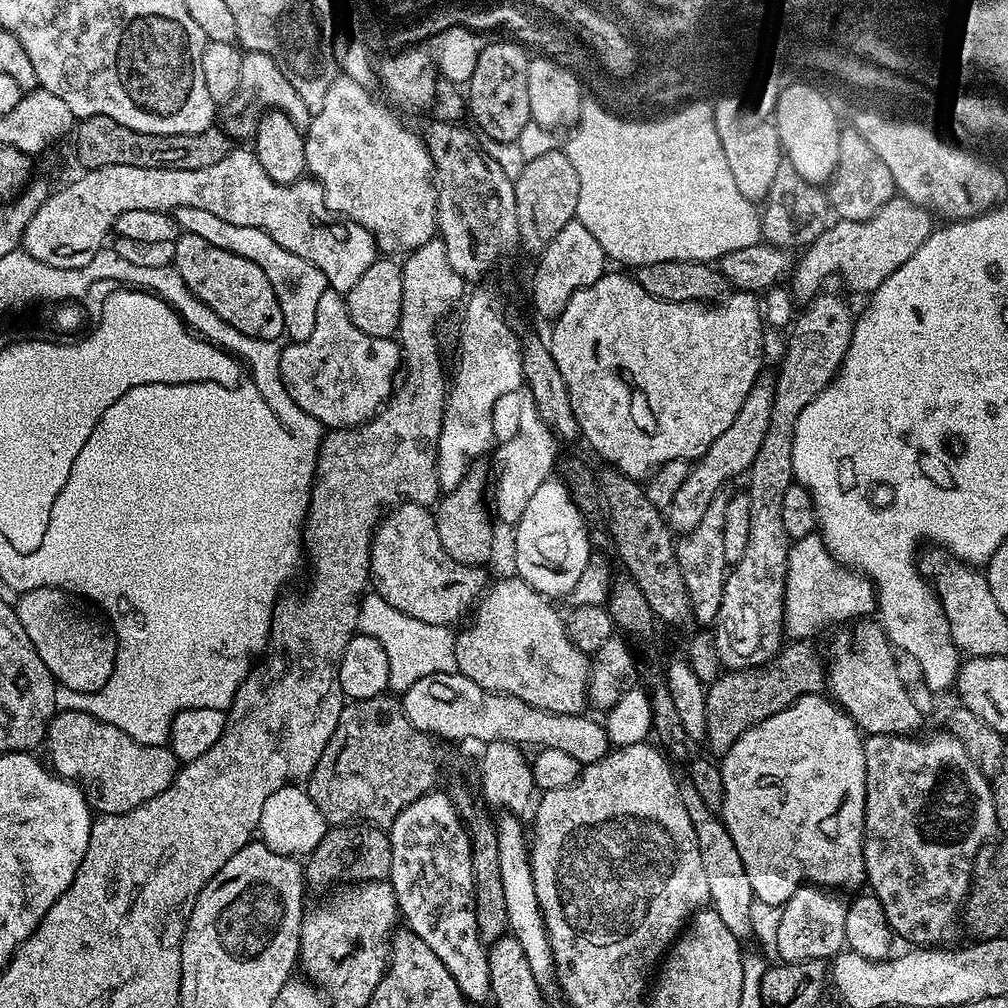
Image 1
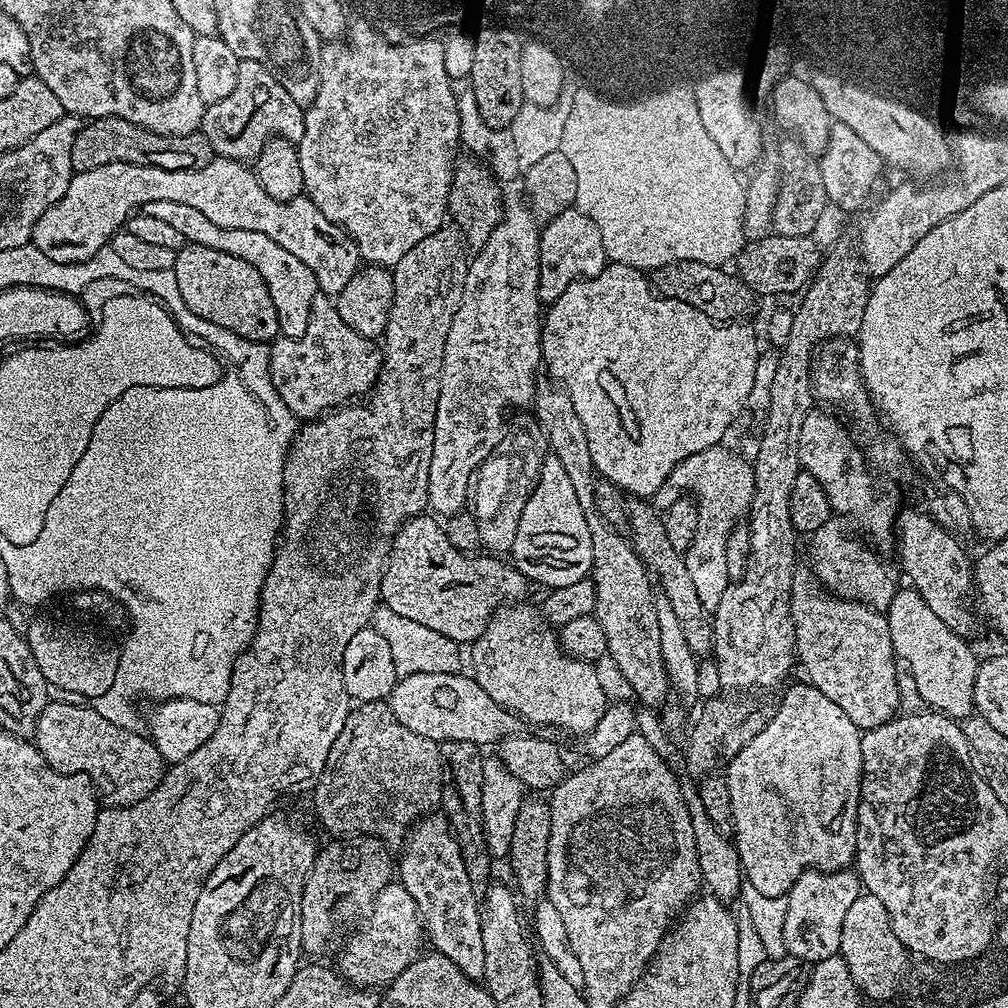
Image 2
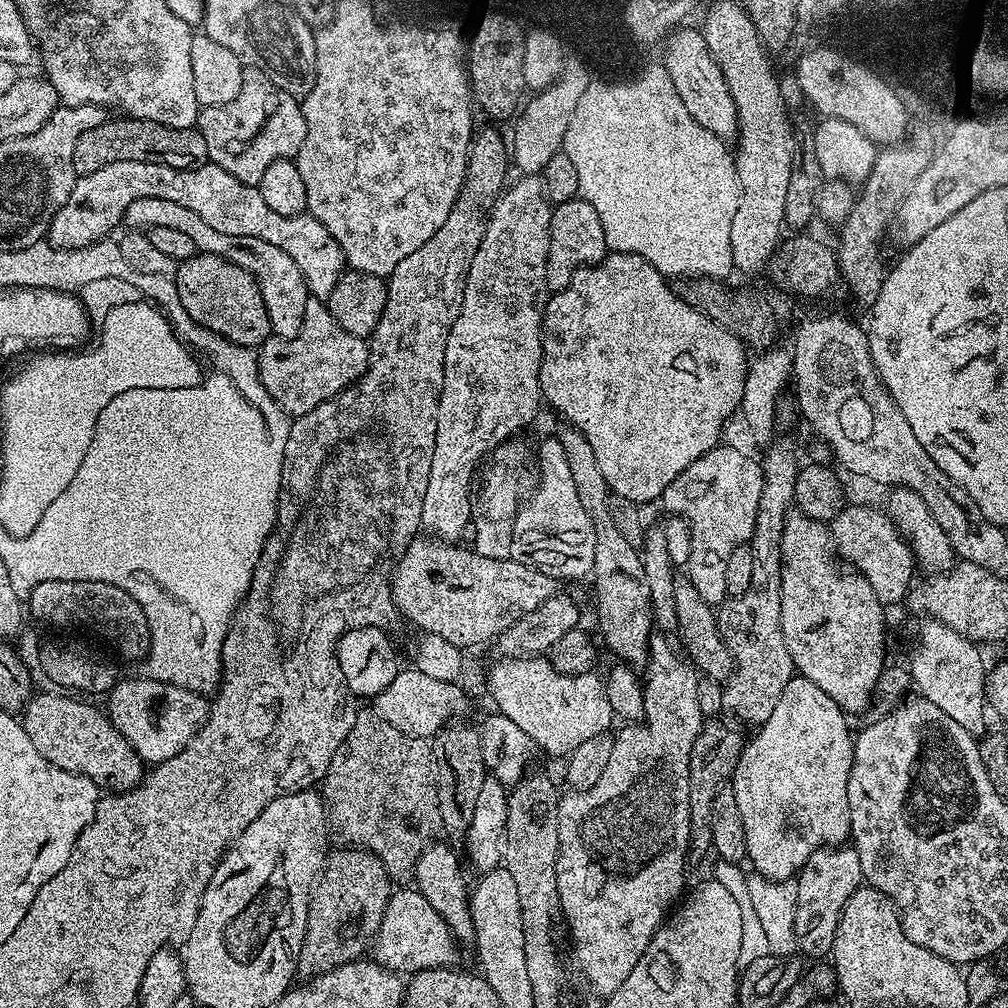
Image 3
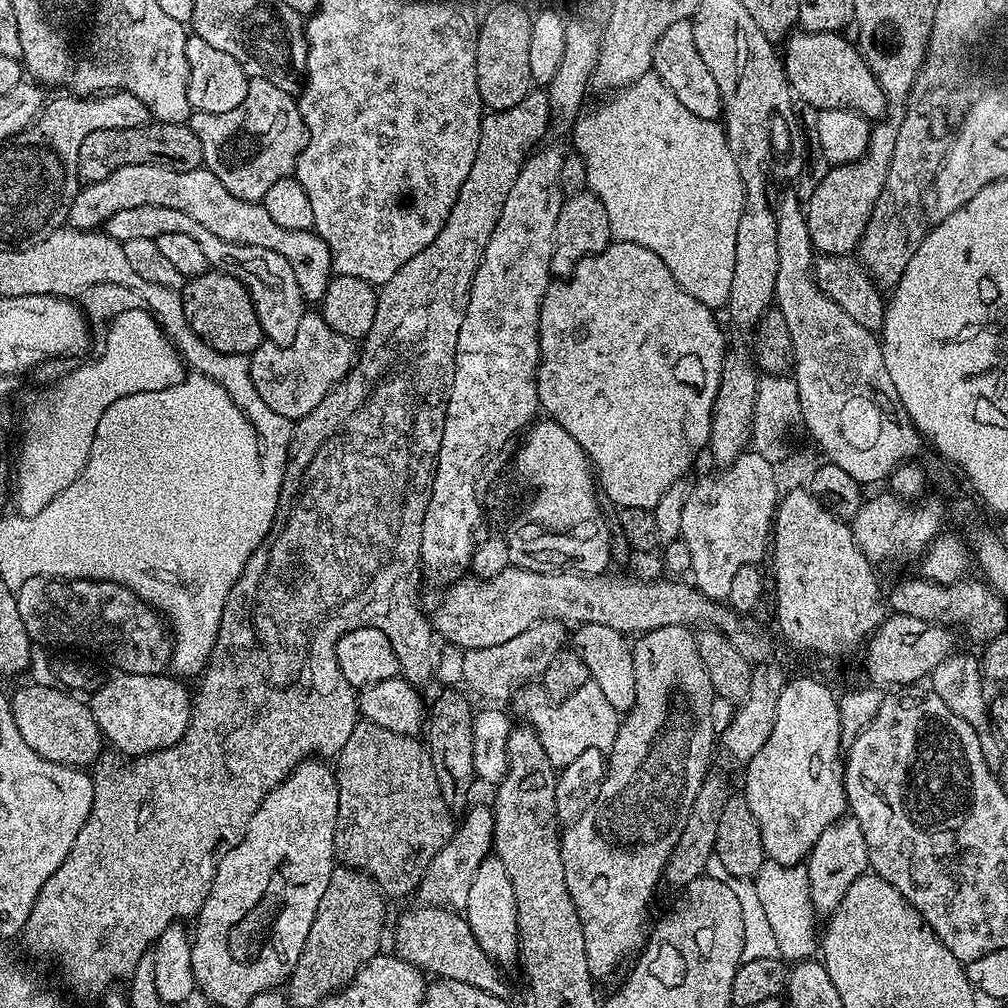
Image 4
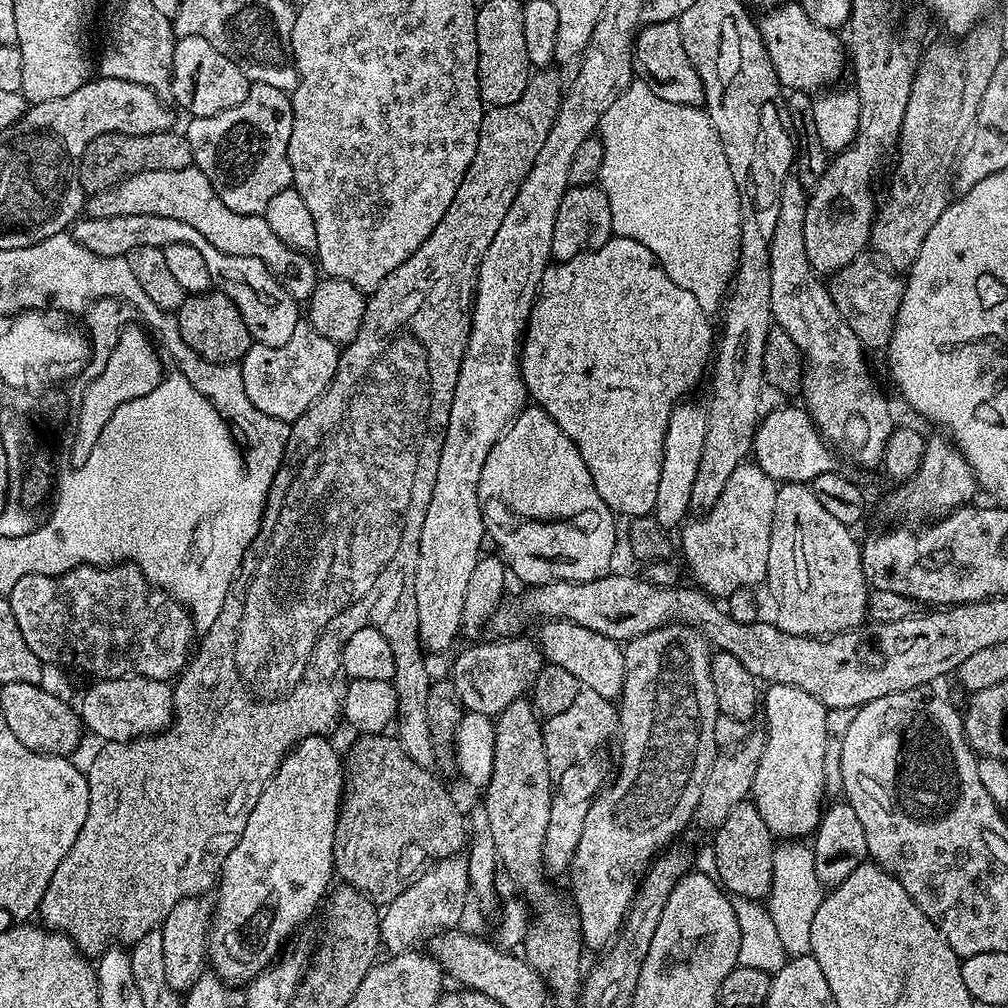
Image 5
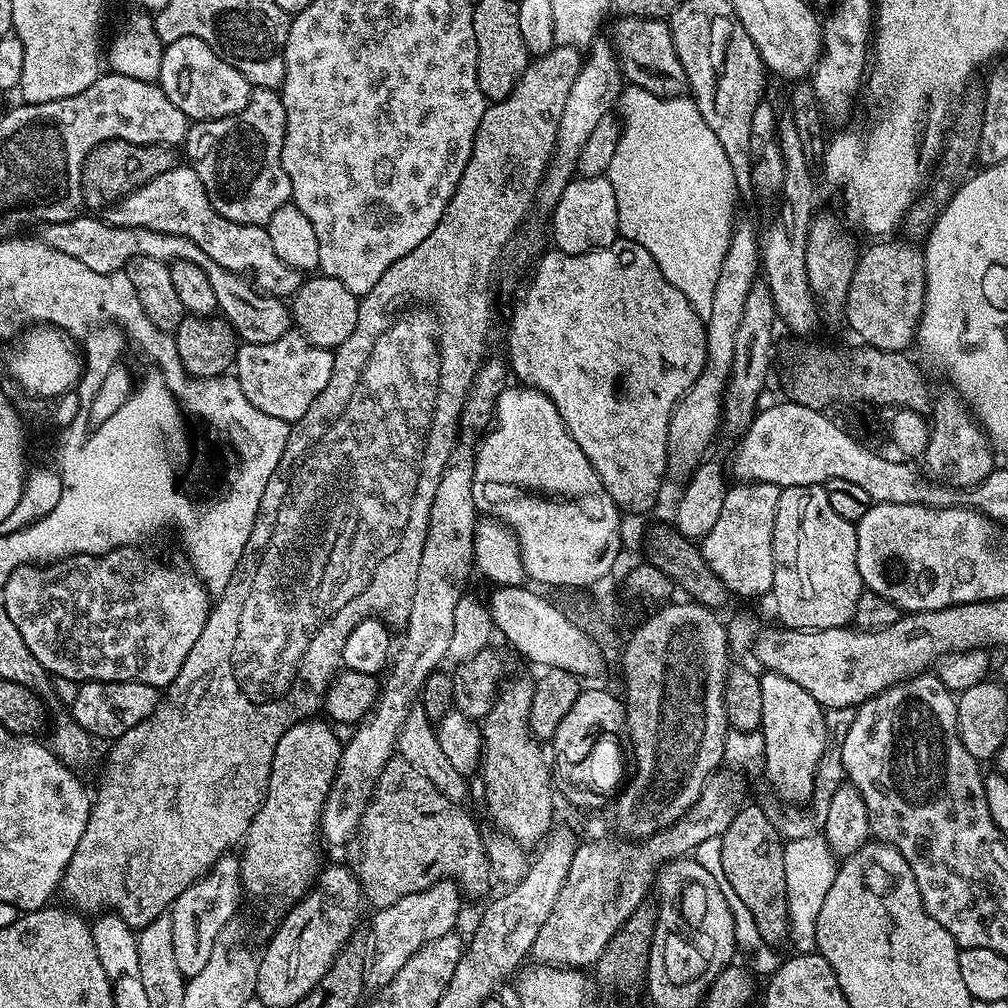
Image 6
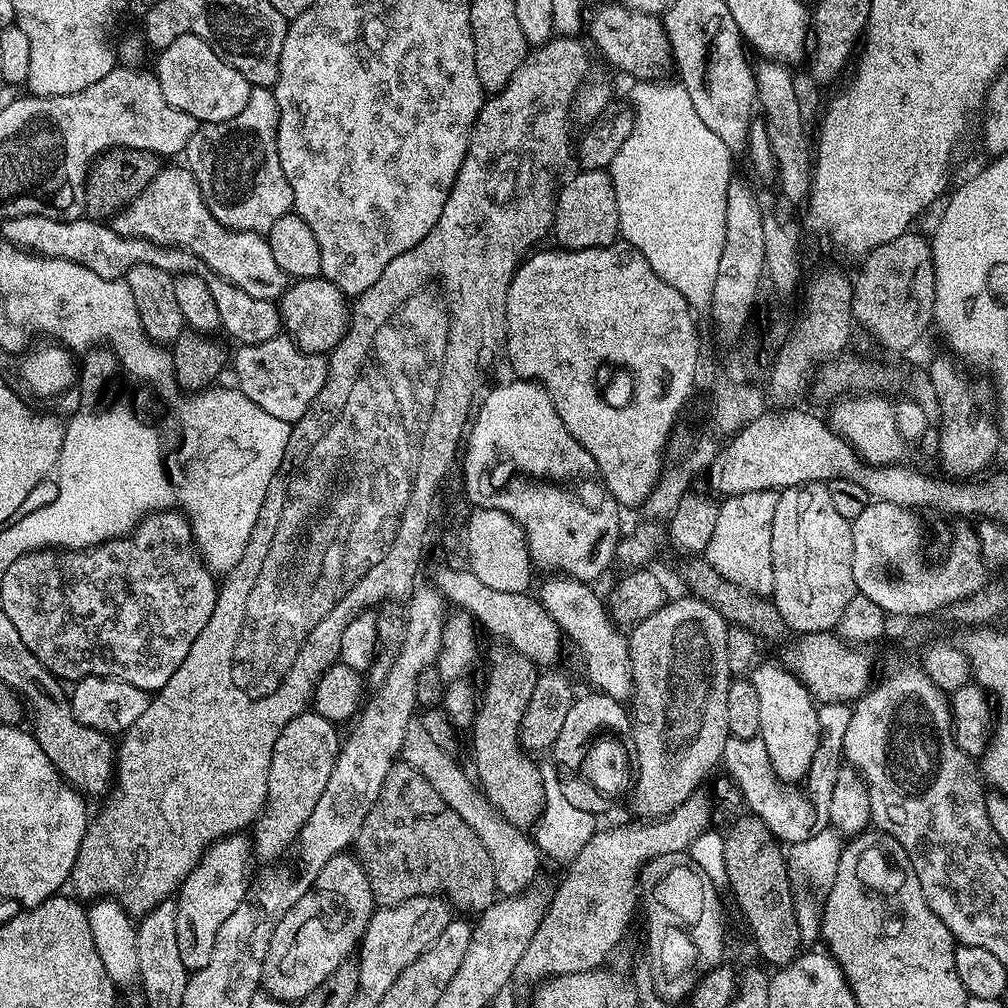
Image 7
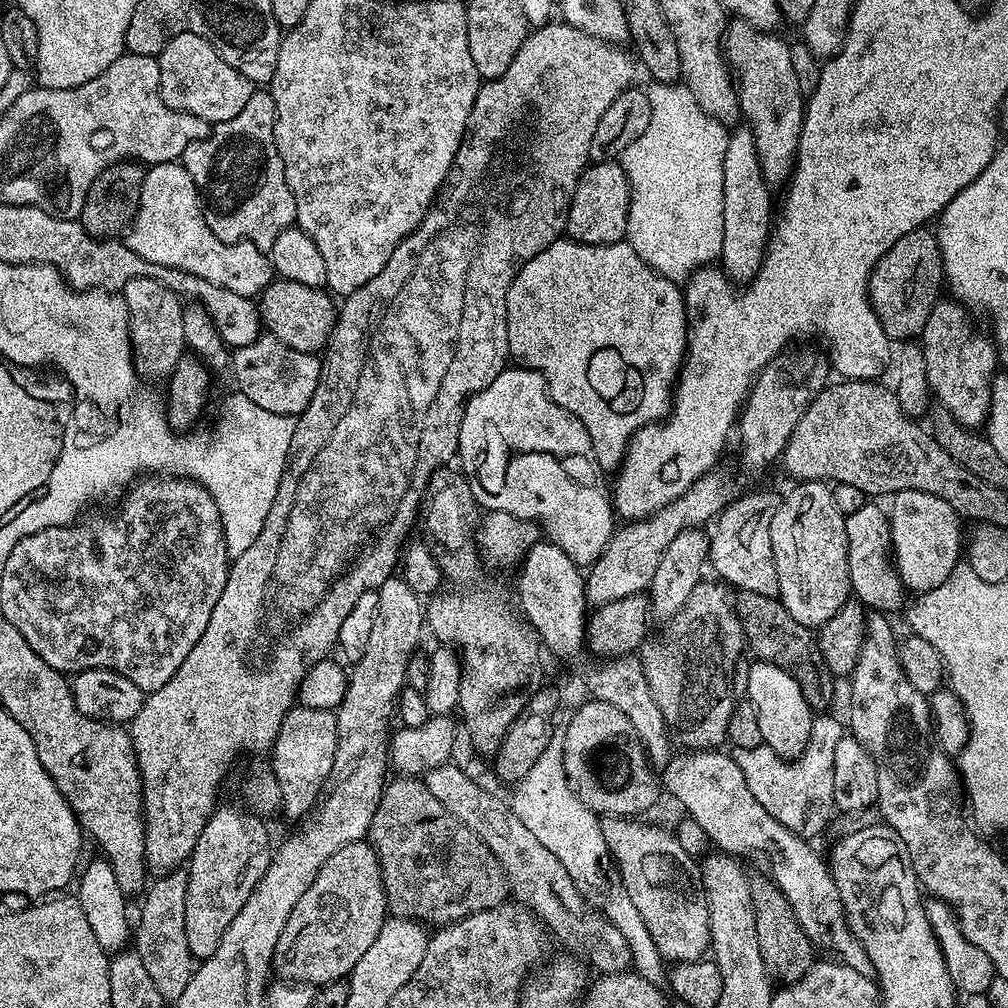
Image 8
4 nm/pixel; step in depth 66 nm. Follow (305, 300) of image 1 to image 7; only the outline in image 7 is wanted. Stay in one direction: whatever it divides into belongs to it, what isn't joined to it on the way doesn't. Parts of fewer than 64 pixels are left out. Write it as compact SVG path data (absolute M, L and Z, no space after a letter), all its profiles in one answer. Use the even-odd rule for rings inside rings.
M15 216L12 220L3 221L2 228L4 228L3 239L13 247L37 256L53 256L59 260L80 264L86 270L98 274L98 278L119 280L124 278L132 267L139 264L158 267L171 274L203 276L206 286L210 286L214 306L218 306L220 327L236 339L237 345L266 342L281 335L280 312L273 301L250 298L246 290L238 290L238 286L226 282L215 272L206 271L204 263L197 256L183 249L163 248L160 244L152 244L148 240L123 236L107 223L87 218L57 220L55 216Z

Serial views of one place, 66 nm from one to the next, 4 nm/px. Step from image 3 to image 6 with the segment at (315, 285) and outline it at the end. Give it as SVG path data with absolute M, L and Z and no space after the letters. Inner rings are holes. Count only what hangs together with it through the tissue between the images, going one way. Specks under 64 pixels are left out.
M191 166L171 168L142 187L135 188L107 209L106 219L109 224L119 228L149 228L162 234L190 238L199 248L206 250L206 254L210 254L218 266L241 274L253 272L256 275L255 287L270 296L290 298L300 289L302 273L286 266L286 262L278 258L267 227L239 224L222 218L222 214L214 210L198 174Z

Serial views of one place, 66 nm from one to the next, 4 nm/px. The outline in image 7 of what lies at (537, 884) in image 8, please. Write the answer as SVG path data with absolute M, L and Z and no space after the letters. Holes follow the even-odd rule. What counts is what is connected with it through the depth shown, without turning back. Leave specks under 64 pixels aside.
M419 726L409 727L408 733L404 736L404 747L402 749L403 763L408 764L434 790L438 793L438 798L478 834L482 846L486 846L486 854L490 854L490 862L494 862L494 874L496 875L496 891L501 897L512 898L519 892L524 892L536 880L536 875L540 872L540 860L542 853L536 847L533 837L517 824L512 824L497 808L488 801L487 796L478 787L477 781L464 773L464 768L447 752L448 748L434 742L426 732Z

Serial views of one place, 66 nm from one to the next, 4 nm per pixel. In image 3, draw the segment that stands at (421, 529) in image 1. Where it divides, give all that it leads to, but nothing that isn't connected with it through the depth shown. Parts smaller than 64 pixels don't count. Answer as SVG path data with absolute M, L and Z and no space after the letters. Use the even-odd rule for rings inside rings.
M424 534L411 540L408 549L396 562L392 574L393 605L401 617L405 616L414 627L421 628L421 633L446 638L446 642L454 642L454 646L461 650L476 648L487 640L495 641L512 624L531 611L537 610L542 602L546 602L558 592L558 581L553 576L542 574L511 558L482 558L482 554L478 554L471 547L455 548L452 544L455 543Z

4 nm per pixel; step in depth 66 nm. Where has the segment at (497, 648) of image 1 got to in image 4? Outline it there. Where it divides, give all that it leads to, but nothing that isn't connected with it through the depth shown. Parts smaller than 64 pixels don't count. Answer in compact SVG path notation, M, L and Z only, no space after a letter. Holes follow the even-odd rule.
M593 682L583 684L574 694L565 700L553 702L545 694L543 687L524 686L511 697L510 704L516 707L520 716L525 716L527 727L536 731L538 742L542 742L542 750L546 750L546 758L550 758L553 768L559 770L570 766L574 758L591 748L607 749L620 729L621 713L610 706L609 700Z

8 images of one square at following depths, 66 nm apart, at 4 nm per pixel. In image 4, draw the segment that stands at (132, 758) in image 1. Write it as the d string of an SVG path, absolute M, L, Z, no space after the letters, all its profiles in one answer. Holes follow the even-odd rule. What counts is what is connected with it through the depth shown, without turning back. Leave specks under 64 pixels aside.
M28 684L11 693L14 726L18 726L22 742L26 742L26 746L30 746L30 750L37 752L44 760L73 766L95 765L102 755L100 747L106 744L98 722L94 722L91 707L76 697L79 695L60 688L51 688L48 684Z

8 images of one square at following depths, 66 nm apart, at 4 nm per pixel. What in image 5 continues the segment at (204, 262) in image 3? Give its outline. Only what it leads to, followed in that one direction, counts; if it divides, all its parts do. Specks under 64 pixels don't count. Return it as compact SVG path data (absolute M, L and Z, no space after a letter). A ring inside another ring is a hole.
M219 290L185 295L174 317L185 349L197 352L209 365L237 363L243 360L246 350L250 350L254 343L250 330L246 330L246 322L242 322L242 314L238 314L238 306Z

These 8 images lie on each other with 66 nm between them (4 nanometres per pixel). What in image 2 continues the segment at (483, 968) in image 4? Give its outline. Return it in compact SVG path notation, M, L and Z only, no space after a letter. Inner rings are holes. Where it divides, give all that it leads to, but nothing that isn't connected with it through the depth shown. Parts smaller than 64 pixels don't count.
M398 882L386 885L376 897L374 907L368 914L368 933L360 940L364 948L349 950L348 957L344 960L344 968L342 967L342 975L355 987L380 990L391 984L394 978L398 978L398 974L402 974L402 970L410 966L410 962L414 962L421 955L422 925L414 900Z

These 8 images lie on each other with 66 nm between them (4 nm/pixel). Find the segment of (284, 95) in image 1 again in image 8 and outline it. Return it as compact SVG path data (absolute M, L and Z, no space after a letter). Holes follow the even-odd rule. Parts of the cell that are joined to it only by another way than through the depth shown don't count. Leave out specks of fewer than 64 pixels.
M256 90L253 91L250 102L242 106L239 114L215 125L206 138L190 142L182 157L185 170L190 174L190 178L194 178L197 188L200 189L204 217L210 230L214 230L214 234L222 242L236 244L239 240L248 240L265 254L271 253L274 238L278 238L282 230L296 224L296 203L286 182L282 158L278 154L275 129L276 107L272 93L268 90Z

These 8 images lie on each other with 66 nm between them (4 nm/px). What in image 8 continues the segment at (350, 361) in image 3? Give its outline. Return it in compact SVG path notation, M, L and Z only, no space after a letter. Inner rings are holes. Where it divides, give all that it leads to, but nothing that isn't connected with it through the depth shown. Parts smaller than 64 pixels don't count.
M262 334L254 342L250 342L250 346L242 346L231 353L230 372L236 375L235 387L246 398L250 398L250 402L258 402L262 410L271 410L273 414L297 417L306 410L310 398L314 398L314 390L320 381L320 362L319 355L290 350L290 346L278 342L275 336Z

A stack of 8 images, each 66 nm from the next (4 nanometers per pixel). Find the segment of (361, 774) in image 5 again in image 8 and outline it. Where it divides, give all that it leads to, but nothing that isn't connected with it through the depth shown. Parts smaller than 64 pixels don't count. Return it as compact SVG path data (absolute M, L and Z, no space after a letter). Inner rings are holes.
M401 775L396 779L385 783L367 834L380 863L391 915L419 920L428 926L447 926L458 924L462 918L475 912L499 908L505 903L510 892L508 879L486 842L482 842L474 830L458 822L458 818L454 818L454 814L430 794L423 779L415 775Z

